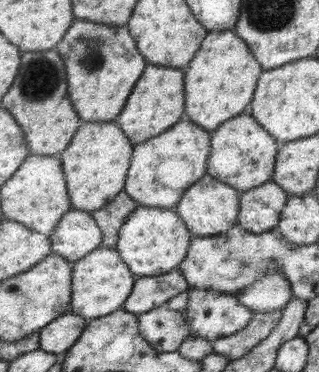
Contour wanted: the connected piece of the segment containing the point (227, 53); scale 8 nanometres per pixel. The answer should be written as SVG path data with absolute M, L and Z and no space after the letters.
M235 31L209 32L197 59L185 69L186 115L208 131L215 131L231 118L247 113L264 68L251 47Z

